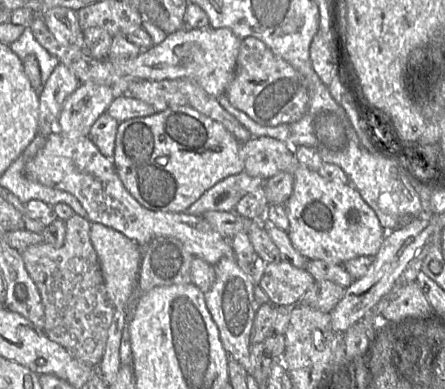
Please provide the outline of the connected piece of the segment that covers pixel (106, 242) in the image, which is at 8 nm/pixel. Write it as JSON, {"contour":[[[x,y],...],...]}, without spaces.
{"contour":[[[96,222],[91,223],[89,236],[100,262],[106,293],[110,302],[115,309],[128,308],[130,299],[137,291],[142,248],[124,234]]]}

